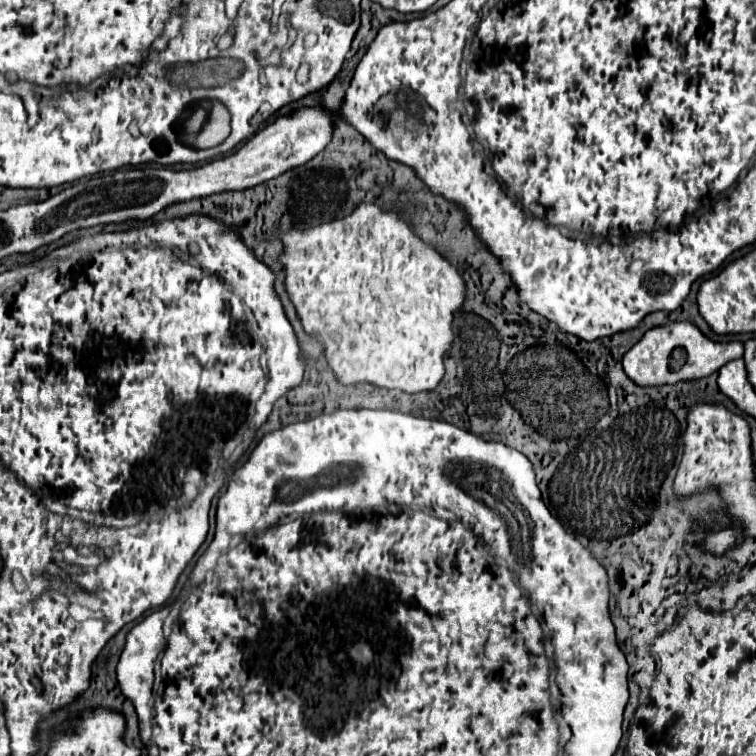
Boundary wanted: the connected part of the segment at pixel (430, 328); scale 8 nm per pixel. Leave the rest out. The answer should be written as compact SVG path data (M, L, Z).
M360 203L350 217L304 231L282 235L286 291L296 305L306 333L322 337L326 357L340 383L368 381L406 393L434 389L444 373L442 355L452 343L452 315L462 307L464 281L458 271L432 247L420 241L396 213Z

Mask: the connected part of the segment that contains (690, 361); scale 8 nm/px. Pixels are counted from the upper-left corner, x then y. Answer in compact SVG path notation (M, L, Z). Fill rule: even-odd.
M674 321L674 323L666 323L666 325L658 325L658 327L648 329L642 335L642 339L630 351L626 351L622 365L624 365L626 375L638 385L644 385L644 387L646 385L666 385L666 383L678 383L678 381L686 381L686 379L706 377L706 375L718 371L728 361L742 357L742 349L744 349L744 345L740 341L718 343L718 341L708 339L690 321ZM676 347L686 349L686 363L674 371L668 365L668 357Z

